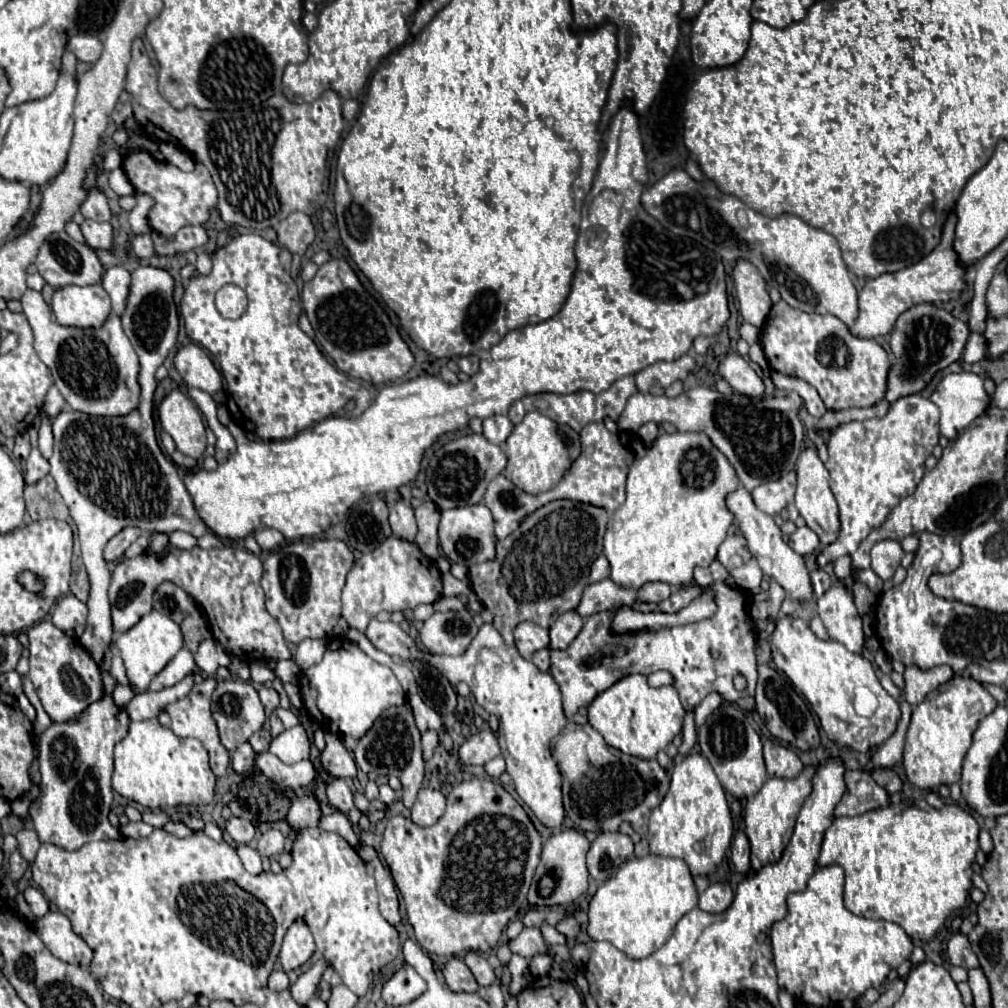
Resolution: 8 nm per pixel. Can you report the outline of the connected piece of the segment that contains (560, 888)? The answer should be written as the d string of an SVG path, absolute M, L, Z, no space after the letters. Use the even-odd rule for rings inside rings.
M569 828L559 834L549 836L549 840L543 846L541 862L537 866L537 872L533 876L527 900L531 906L559 906L559 904L571 904L575 902L583 892L587 892L587 866L585 866L585 854L589 850L589 842L583 834Z

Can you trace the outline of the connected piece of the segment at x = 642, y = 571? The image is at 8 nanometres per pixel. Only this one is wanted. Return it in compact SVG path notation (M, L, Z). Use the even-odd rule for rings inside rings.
M673 432L673 434L659 434L655 438L655 442L649 446L647 454L639 460L633 462L631 470L629 470L629 476L627 476L627 500L623 502L623 506L619 506L615 510L615 514L609 518L609 524L607 524L607 534L605 534L605 548L603 548L603 554L607 556L607 560L611 562L611 578L621 584L621 586L629 586L629 588L641 588L645 582L653 582L653 580L659 580L659 582L667 582L675 588L679 586L687 586L693 582L693 568L695 566L709 566L711 560L715 560L717 556L717 548L719 544L725 540L727 536L727 530L729 526L733 524L735 516L729 512L727 504L725 504L725 498L727 494L735 492L739 488L739 478L735 476L735 468L731 468L729 460L715 448L715 444L711 444L709 436L703 434L703 432Z

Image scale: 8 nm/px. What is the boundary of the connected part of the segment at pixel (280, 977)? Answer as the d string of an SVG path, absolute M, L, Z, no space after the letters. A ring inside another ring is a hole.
M273 970L268 979L268 987L273 991L285 990L290 987L290 981L283 971Z

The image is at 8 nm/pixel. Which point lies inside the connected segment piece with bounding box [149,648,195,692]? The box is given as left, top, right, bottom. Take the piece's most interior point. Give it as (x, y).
(183, 663)

